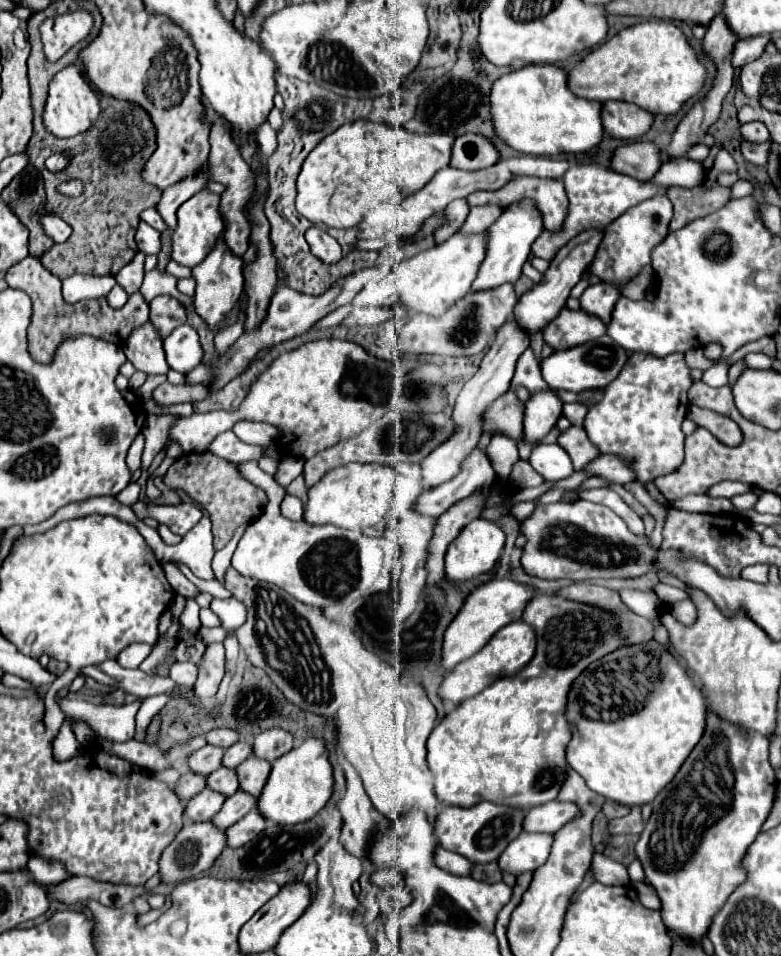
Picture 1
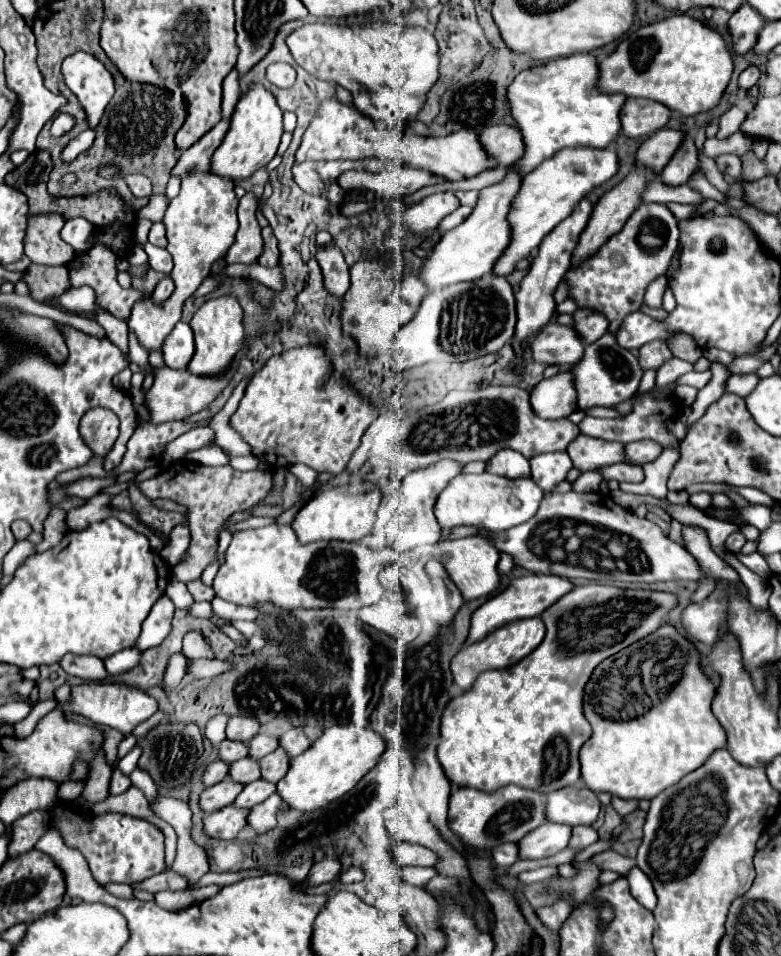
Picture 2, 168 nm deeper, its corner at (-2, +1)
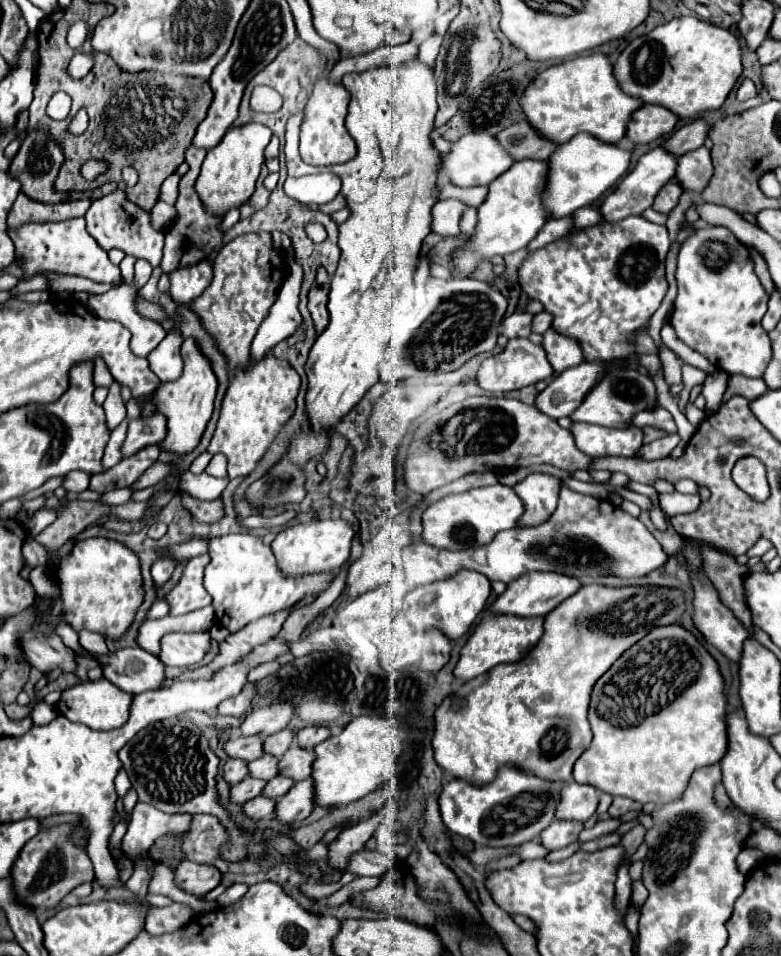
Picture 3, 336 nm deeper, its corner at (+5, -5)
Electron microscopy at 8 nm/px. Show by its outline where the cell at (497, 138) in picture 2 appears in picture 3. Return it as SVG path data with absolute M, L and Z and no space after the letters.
M528 122L512 124L510 128L504 128L502 132L498 132L496 138L502 142L502 146L506 146L506 152L514 158L514 162L526 160L526 158L548 160L548 156L556 148L554 144L542 140Z

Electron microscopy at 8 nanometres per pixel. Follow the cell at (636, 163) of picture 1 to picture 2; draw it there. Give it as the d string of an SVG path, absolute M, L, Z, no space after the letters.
M663 128L655 132L637 150L637 164L649 164L649 168L657 168L657 172L661 172L665 164L671 160L671 156L677 152L677 148L681 146L683 138L685 134L679 130Z

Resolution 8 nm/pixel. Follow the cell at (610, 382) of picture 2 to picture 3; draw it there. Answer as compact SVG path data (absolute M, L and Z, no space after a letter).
M610 364L608 372L602 376L602 382L586 394L582 406L572 412L574 422L590 422L590 424L600 424L600 426L610 426L610 428L624 428L626 422L640 410L646 410L656 402L656 390L654 382L650 376L640 374L638 370L624 368L620 364Z

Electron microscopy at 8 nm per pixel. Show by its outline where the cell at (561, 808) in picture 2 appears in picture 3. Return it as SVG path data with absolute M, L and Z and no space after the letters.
M568 782L562 788L562 802L558 802L556 820L586 822L598 806L598 790L592 786L582 786L578 782Z

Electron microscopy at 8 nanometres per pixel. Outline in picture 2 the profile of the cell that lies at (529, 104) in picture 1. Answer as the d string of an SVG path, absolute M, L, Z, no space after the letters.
M573 54L567 58L555 58L543 66L535 66L531 70L523 70L517 74L513 84L509 86L509 102L511 114L517 120L523 140L525 140L525 156L510 167L497 167L486 170L473 178L460 181L446 181L429 186L403 197L406 204L412 205L426 196L447 190L477 190L501 181L505 174L517 168L521 176L531 172L545 158L553 156L553 152L567 146L593 146L607 148L617 134L621 132L619 112L627 100L625 94L605 94L597 88L599 82L599 62L593 54Z

